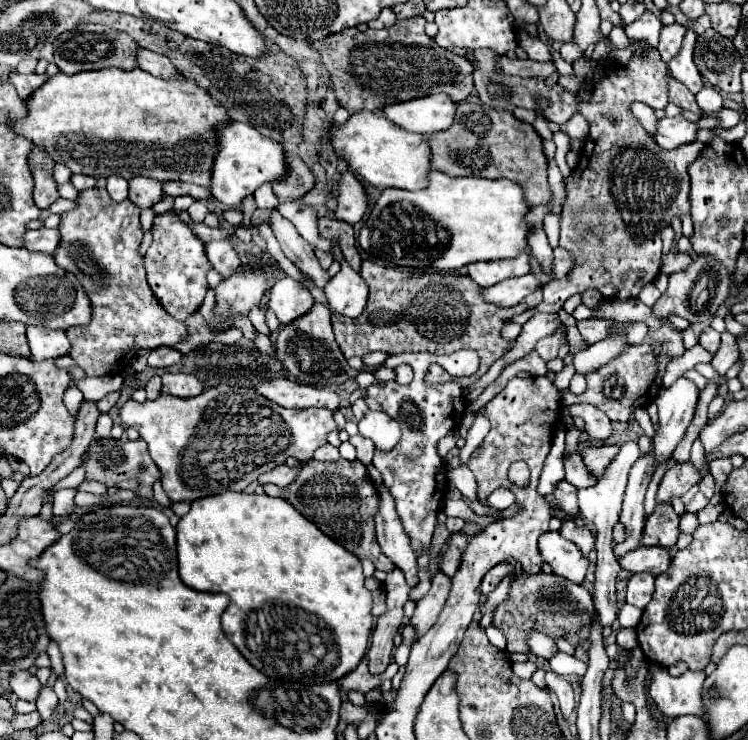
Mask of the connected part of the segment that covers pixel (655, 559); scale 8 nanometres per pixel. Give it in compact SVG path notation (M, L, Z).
M639 547L633 553L621 557L619 565L631 573L651 573L661 575L671 563L671 553L665 547Z

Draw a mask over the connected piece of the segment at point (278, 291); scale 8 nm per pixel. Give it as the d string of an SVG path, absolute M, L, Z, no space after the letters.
M283 277L269 291L269 307L275 311L283 325L289 325L297 317L303 317L313 307L313 297L291 277Z

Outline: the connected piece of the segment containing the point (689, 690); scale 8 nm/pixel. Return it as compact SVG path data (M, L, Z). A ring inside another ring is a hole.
M649 665L649 671L653 675L649 697L665 717L679 717L687 713L705 715L701 689L707 675L703 671L687 671L679 677L671 677L665 669L657 669L657 665Z

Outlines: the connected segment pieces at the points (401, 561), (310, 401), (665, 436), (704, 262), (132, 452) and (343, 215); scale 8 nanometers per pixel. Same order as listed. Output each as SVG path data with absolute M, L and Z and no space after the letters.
M387 487L381 489L379 501L381 501L381 509L375 517L377 543L379 543L381 551L393 561L393 565L405 573L407 585L415 587L419 583L417 557L409 549L409 537L405 537L405 531L401 529L401 525L397 521L393 495L389 493Z
M265 379L257 385L257 393L261 393L263 397L281 407L291 409L325 407L329 411L335 411L339 407L339 395L335 391L301 385L289 379Z
M685 377L677 379L669 389L661 389L655 403L659 407L659 429L653 435L655 467L669 463L677 443L683 439L697 405L699 389Z
M701 253L691 261L687 269L669 275L669 289L661 297L661 301L653 305L653 311L661 319L667 319L669 313L677 313L689 323L707 323L717 315L721 305L727 301L729 285L731 285L731 275L725 269L725 265L719 259L709 257L707 253Z
M129 439L93 441L89 447L89 453L85 455L85 467L87 467L87 479L95 479L107 487L131 489L143 501L153 499L153 483L161 479L161 473L155 461L151 459L145 441L129 441Z
M351 171L341 173L337 201L339 201L339 207L335 211L335 217L345 223L351 223L351 225L363 221L363 217L369 211L367 191L365 191L363 183Z

